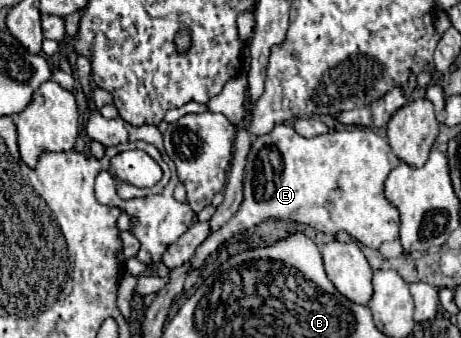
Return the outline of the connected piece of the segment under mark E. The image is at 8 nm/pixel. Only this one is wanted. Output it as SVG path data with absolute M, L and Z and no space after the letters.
M277 123L271 133L253 141L247 157L243 203L227 225L213 231L197 247L189 259L191 271L199 269L223 241L269 217L295 219L321 233L345 231L373 249L379 249L385 241L399 239L399 209L385 197L385 179L399 163L387 139L375 135L371 129L329 131L307 139L291 125Z

